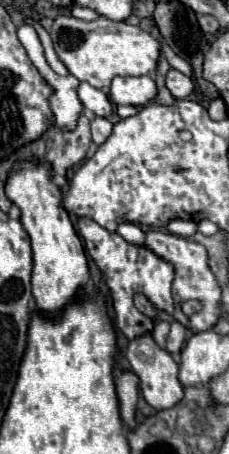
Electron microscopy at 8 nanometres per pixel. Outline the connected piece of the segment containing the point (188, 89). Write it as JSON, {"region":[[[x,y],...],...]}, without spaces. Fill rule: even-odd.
{"region":[[[174,68],[166,76],[166,86],[168,86],[168,90],[172,92],[174,98],[188,98],[192,94],[192,90],[194,90],[192,78],[184,76],[182,72],[178,72]]]}

